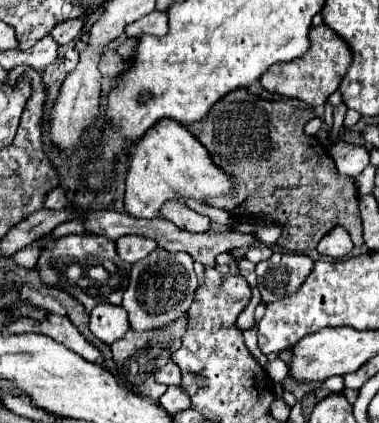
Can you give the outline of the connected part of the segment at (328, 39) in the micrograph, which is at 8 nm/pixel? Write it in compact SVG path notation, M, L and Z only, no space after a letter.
M325 24L311 28L309 36L311 36L309 52L305 56L301 56L299 60L291 60L285 64L273 64L271 68L267 68L265 74L261 76L261 86L269 92L277 92L277 94L283 94L289 98L299 98L299 100L307 102L309 106L321 106L339 88L341 80L345 78L345 74L349 70L353 54L351 54L351 48L347 46L347 42L343 38L339 38L339 34Z

